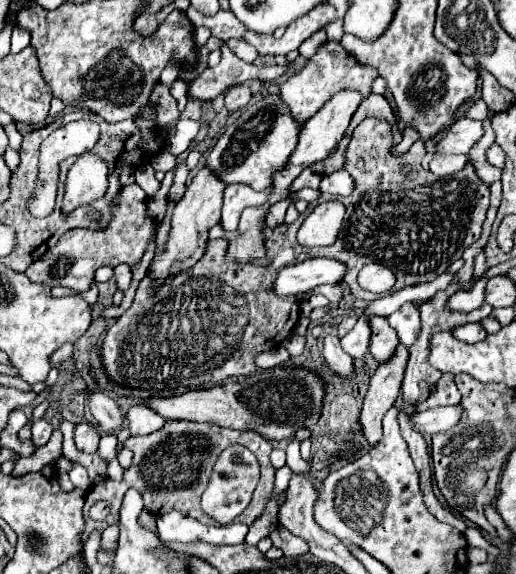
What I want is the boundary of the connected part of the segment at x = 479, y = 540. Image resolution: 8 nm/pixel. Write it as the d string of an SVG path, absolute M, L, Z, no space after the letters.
M468 525L468 527L466 527L464 537L466 537L466 541L468 541L468 545L470 545L470 547L480 547L480 549L488 551L488 555L498 555L498 553L500 553L496 547L492 547L492 545L482 537L480 529L478 529L478 527L474 527L474 525Z

